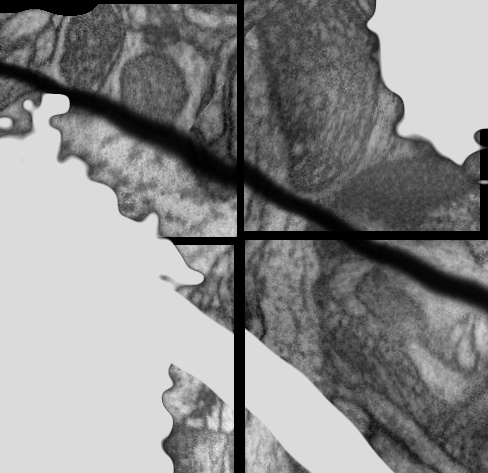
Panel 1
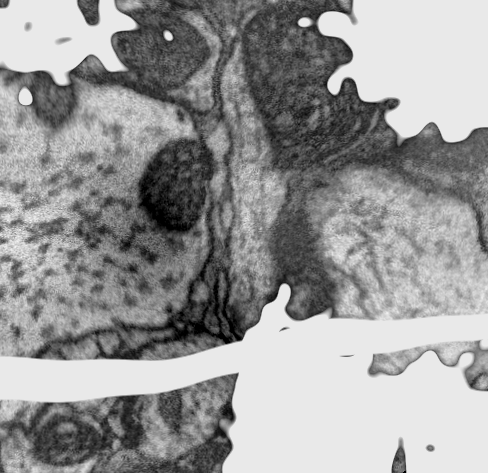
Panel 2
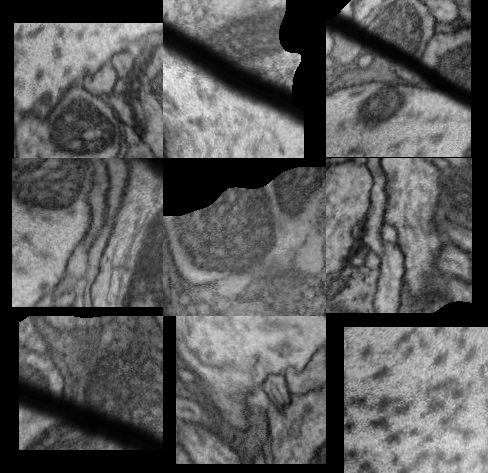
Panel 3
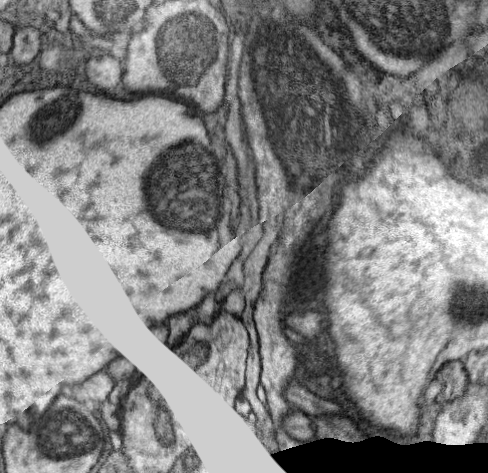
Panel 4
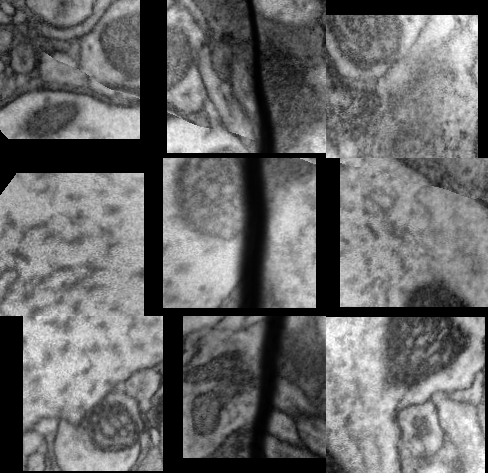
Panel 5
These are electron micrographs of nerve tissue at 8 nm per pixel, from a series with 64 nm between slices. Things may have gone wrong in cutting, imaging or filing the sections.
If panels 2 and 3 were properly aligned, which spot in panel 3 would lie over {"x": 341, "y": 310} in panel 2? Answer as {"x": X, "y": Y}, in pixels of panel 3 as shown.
{"x": 195, "y": 153}

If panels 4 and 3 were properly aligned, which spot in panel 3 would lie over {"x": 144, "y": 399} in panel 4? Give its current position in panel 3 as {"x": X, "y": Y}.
{"x": 146, "y": 92}

